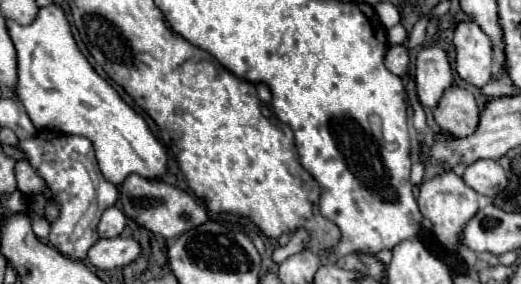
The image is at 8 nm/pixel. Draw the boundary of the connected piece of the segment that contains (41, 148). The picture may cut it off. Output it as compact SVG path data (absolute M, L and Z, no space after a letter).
M42 128L32 138L20 140L18 148L26 156L24 160L52 190L52 198L60 206L58 218L50 224L50 244L68 258L84 260L86 250L98 240L96 226L102 212L118 200L118 188L108 182L98 168L92 142L84 136L64 136L62 132Z

